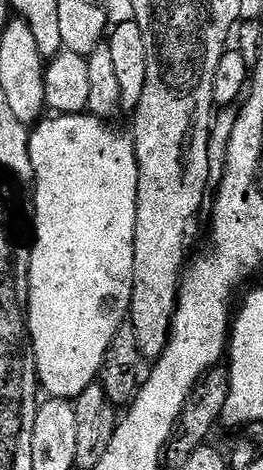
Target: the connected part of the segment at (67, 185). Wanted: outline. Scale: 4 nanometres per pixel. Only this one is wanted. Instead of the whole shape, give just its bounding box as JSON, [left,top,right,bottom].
[30,114,138,401]

